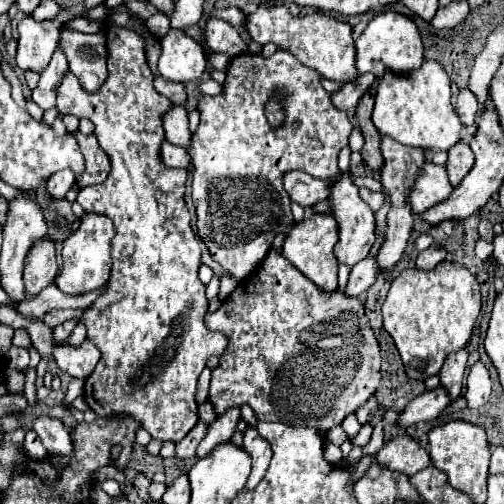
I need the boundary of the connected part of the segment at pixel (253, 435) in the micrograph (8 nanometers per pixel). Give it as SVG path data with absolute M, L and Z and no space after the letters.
M247 426L243 446L251 454L251 460L253 460L253 468L251 468L247 486L245 486L249 490L249 488L255 488L263 480L273 454L271 454L271 444L257 434L257 428L255 426Z

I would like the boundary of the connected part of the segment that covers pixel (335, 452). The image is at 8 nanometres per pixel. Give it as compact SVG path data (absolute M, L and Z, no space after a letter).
M327 442L327 444L325 444L325 460L327 460L329 464L333 464L333 466L341 464L343 456L341 456L341 450L339 450L339 446L335 446L335 444Z

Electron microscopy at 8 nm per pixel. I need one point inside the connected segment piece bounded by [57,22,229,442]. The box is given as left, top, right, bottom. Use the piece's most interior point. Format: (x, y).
(149, 324)

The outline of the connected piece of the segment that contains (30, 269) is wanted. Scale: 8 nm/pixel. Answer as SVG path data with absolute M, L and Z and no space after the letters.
M43 238L35 242L35 246L27 254L23 282L25 294L35 296L43 288L51 286L57 278L57 260L55 260L55 246L51 240Z

